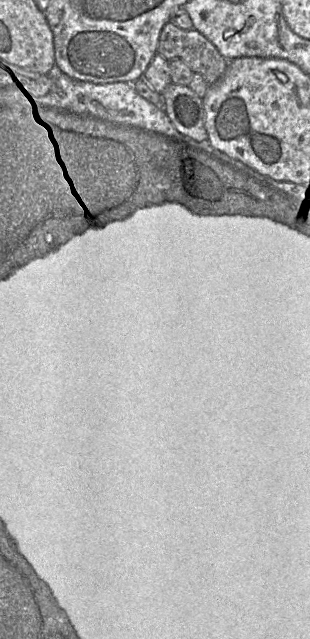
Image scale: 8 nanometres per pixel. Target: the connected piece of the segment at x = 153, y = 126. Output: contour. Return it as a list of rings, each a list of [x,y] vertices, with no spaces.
[[[56,65],[47,75],[51,80],[50,90],[45,94],[29,94],[29,103],[42,104],[49,108],[55,108],[79,115],[88,115],[110,123],[133,126],[146,131],[155,132],[214,154],[214,148],[207,143],[207,139],[197,141],[179,132],[172,124],[164,109],[157,107],[140,96],[131,83],[114,82],[97,84],[81,81],[71,78],[62,72]]]

